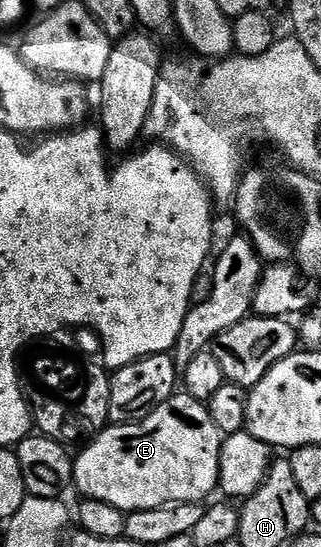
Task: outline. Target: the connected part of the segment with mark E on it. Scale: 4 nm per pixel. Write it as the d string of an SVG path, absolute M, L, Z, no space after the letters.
M178 392L139 422L106 426L84 447L86 450L81 455L76 455L72 485L75 490L77 486L78 495L115 504L115 508L126 512L154 510L178 502L201 504L212 490L218 489L222 441L223 435L219 428L215 428L215 420L211 420L208 405L195 400L189 394Z

